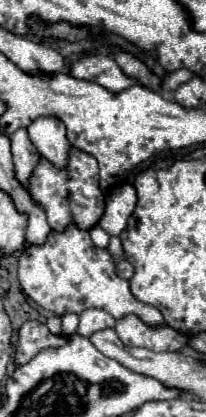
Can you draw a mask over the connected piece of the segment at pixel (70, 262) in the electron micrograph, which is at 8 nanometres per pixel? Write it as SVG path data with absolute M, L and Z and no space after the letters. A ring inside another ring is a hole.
M70 225L64 233L52 231L48 241L40 247L28 245L18 259L18 281L22 291L40 307L56 313L82 313L84 309L104 309L116 319L138 315L148 327L164 327L164 317L156 307L136 301L130 293L128 281L120 279L114 269L114 259L106 249L92 245L88 231Z

